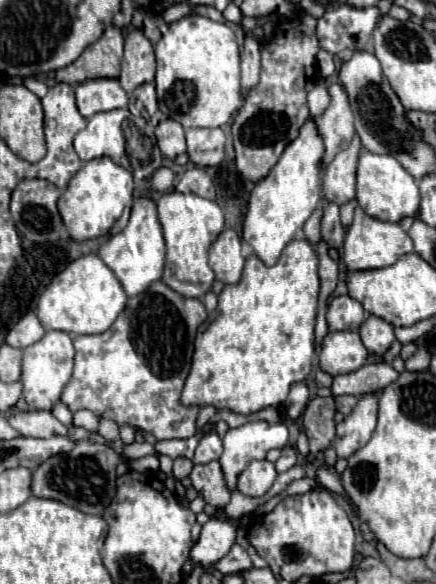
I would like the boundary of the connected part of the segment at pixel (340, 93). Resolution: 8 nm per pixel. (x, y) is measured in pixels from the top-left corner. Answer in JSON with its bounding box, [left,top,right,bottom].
[316,82,356,166]

